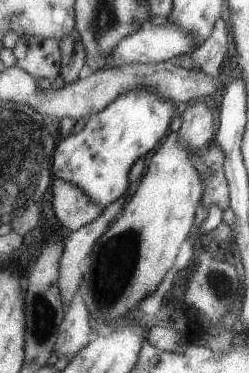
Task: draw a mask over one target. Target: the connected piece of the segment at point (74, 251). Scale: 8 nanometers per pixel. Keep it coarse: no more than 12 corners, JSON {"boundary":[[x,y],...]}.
{"boundary":[[133,186],[80,229],[69,233],[58,260],[62,308],[79,293],[82,260],[118,216]]}

